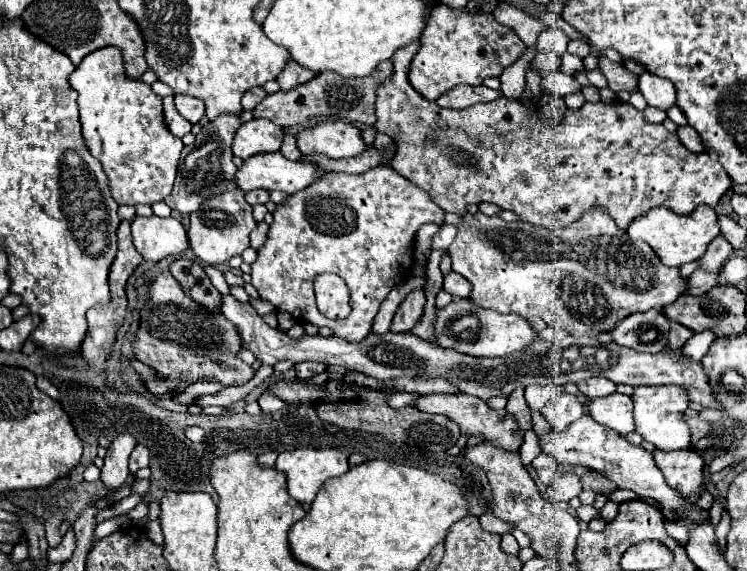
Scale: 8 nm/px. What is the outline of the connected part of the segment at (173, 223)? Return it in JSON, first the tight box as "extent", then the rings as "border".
{"extent":[131,214,187,262],"border":[[[155,214],[149,218],[137,216],[131,222],[131,230],[133,230],[133,244],[145,260],[159,262],[167,254],[181,256],[187,250],[185,228],[173,216],[169,218],[161,218]]]}

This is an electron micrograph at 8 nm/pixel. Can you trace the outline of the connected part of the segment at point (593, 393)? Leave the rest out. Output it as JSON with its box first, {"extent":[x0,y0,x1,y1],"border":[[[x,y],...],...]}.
{"extent":[577,376,617,398],"border":[[[597,376],[597,378],[589,378],[589,380],[583,380],[577,384],[579,390],[583,394],[587,394],[587,398],[597,398],[597,396],[609,396],[615,392],[617,384],[611,382],[611,380],[605,380],[603,376]]]}

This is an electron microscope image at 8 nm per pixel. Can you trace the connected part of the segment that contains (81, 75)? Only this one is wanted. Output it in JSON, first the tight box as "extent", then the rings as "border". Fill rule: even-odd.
{"extent":[69,46,183,206],"border":[[[115,46],[87,54],[69,76],[69,84],[79,94],[77,106],[85,146],[105,168],[115,202],[151,206],[165,200],[173,190],[183,142],[169,132],[163,120],[161,98],[141,80],[125,78],[121,50]]]}

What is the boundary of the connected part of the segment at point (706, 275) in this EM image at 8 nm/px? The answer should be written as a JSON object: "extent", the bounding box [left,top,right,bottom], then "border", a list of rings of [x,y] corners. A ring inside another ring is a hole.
{"extent":[685,270,717,296],"border":[[[695,270],[689,278],[689,288],[685,290],[689,296],[701,296],[713,286],[717,286],[717,272],[699,272]]]}

